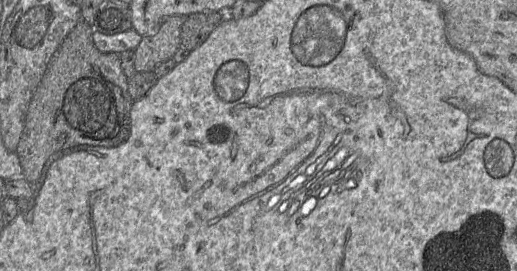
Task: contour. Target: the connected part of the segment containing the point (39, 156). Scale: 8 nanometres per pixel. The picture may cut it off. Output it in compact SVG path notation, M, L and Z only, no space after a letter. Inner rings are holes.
M80 19L52 56L30 101L16 149L23 170L22 177L30 184L38 182L46 161L63 148L79 144L114 148L130 137L133 100L128 93L128 78L122 70L120 56L99 51L94 45L92 34L92 26Z

